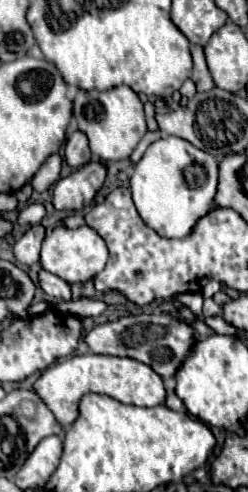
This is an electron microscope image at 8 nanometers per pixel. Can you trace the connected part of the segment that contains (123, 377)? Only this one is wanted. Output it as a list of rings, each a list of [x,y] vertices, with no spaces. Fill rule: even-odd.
[[[85,354],[71,356],[63,362],[49,366],[33,384],[35,394],[47,404],[47,408],[55,414],[57,422],[65,428],[71,426],[79,416],[79,400],[87,392],[97,392],[111,396],[123,404],[135,406],[159,406],[165,404],[165,388],[159,374],[155,374],[147,364],[133,358],[119,356],[101,356],[101,354]]]

